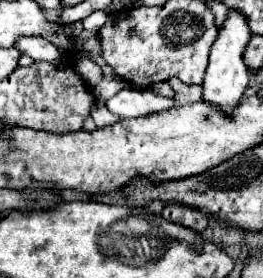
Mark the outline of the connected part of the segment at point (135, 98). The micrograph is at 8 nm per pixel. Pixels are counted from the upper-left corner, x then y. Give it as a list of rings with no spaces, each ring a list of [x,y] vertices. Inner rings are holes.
[[[124,87],[120,93],[110,97],[106,101],[106,107],[126,119],[126,117],[146,117],[150,113],[166,111],[170,107],[176,107],[174,97],[160,97],[154,95],[150,89],[138,89],[138,87]]]

